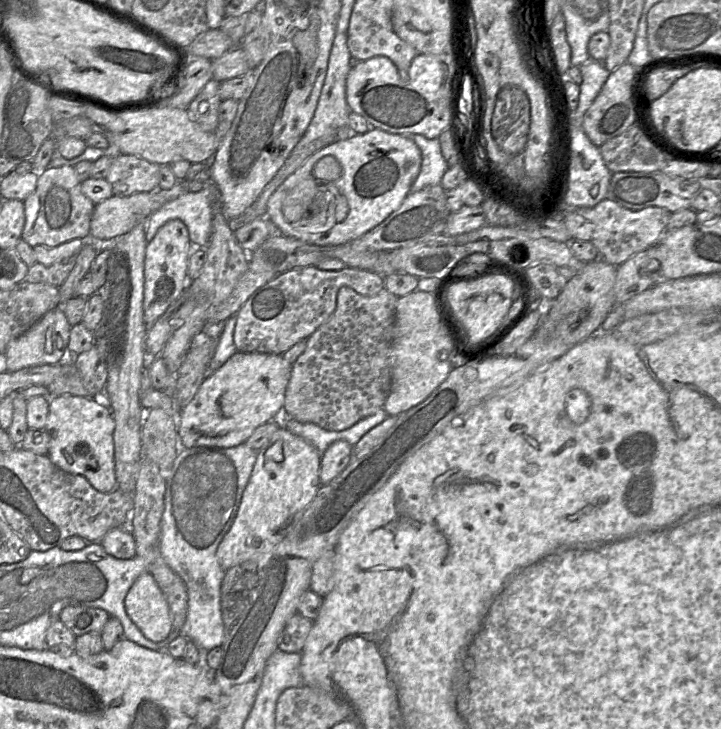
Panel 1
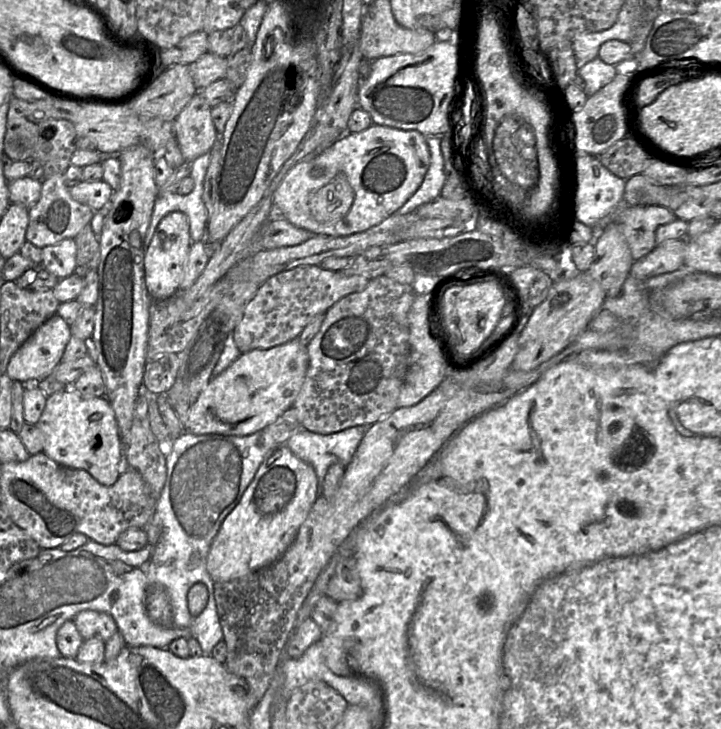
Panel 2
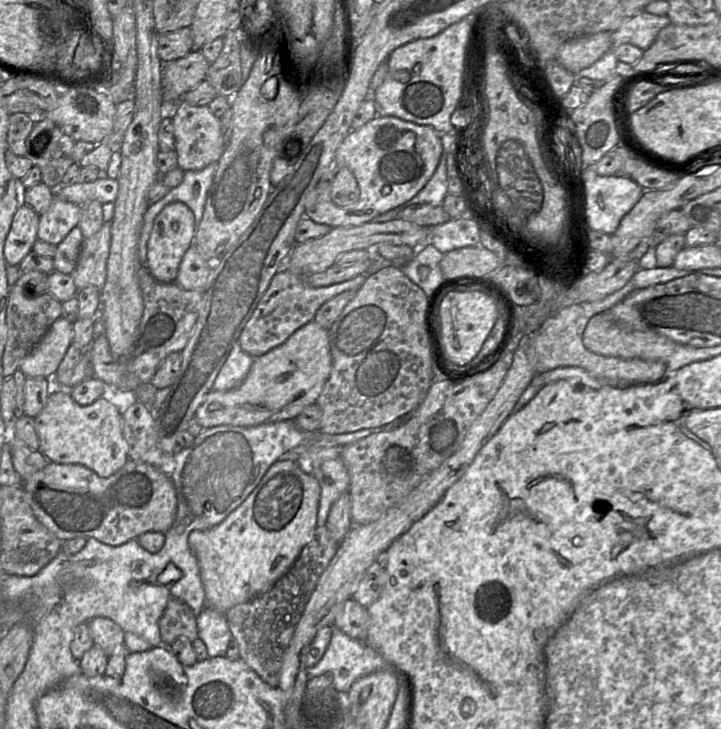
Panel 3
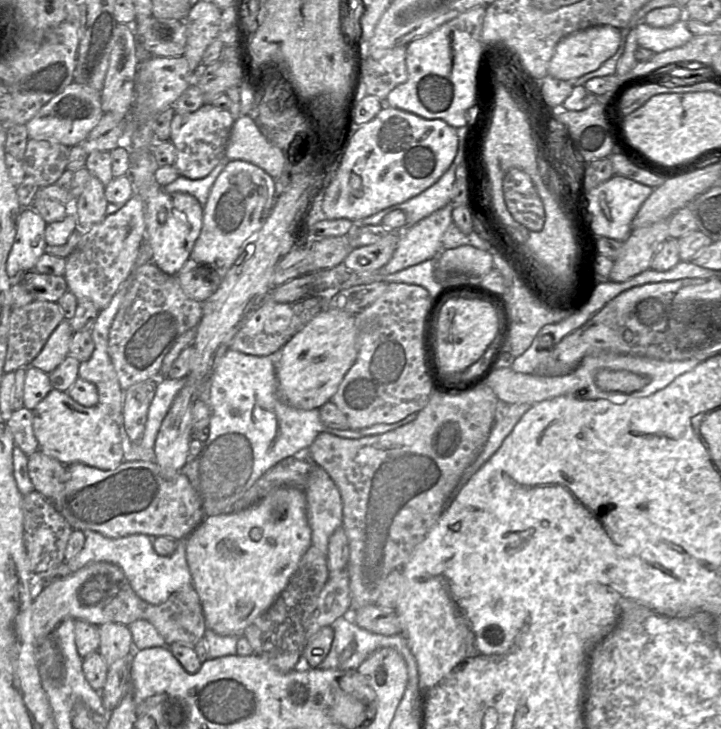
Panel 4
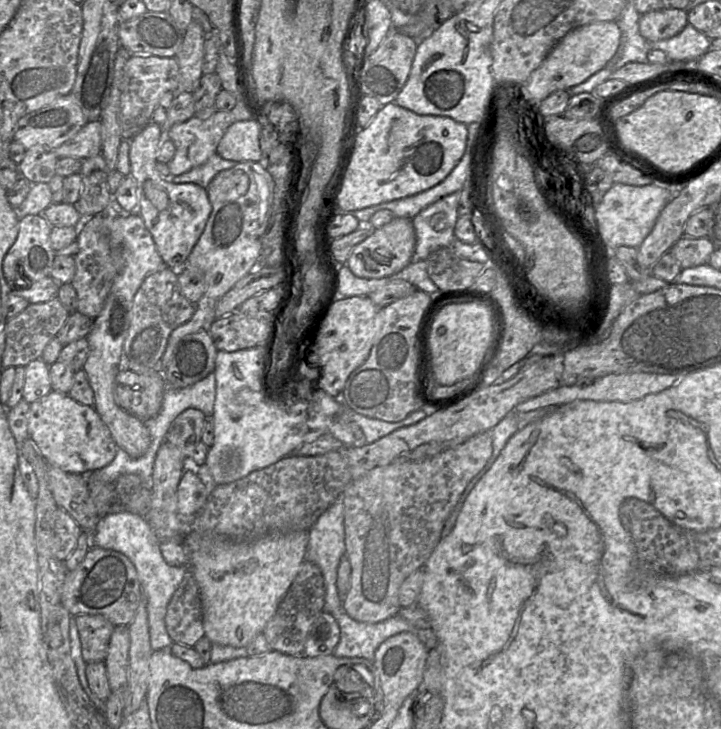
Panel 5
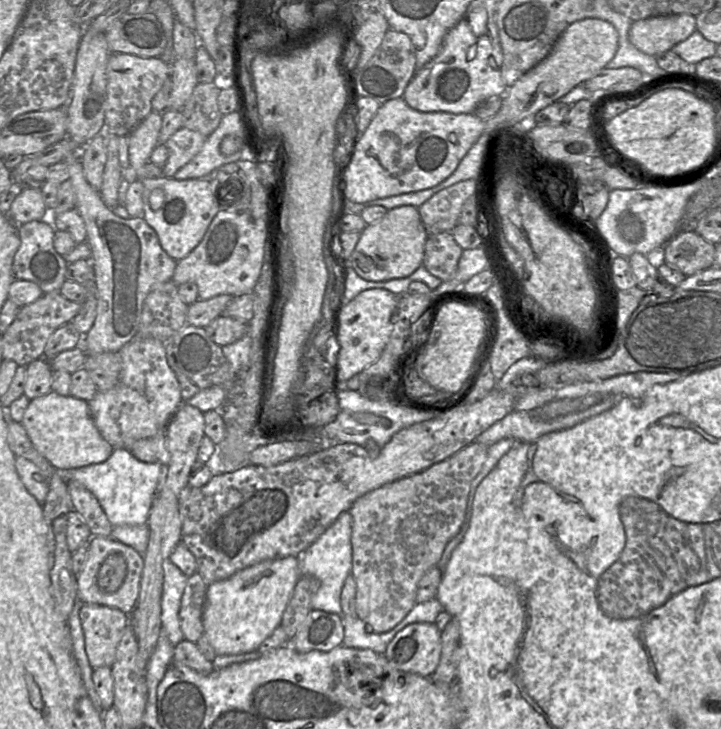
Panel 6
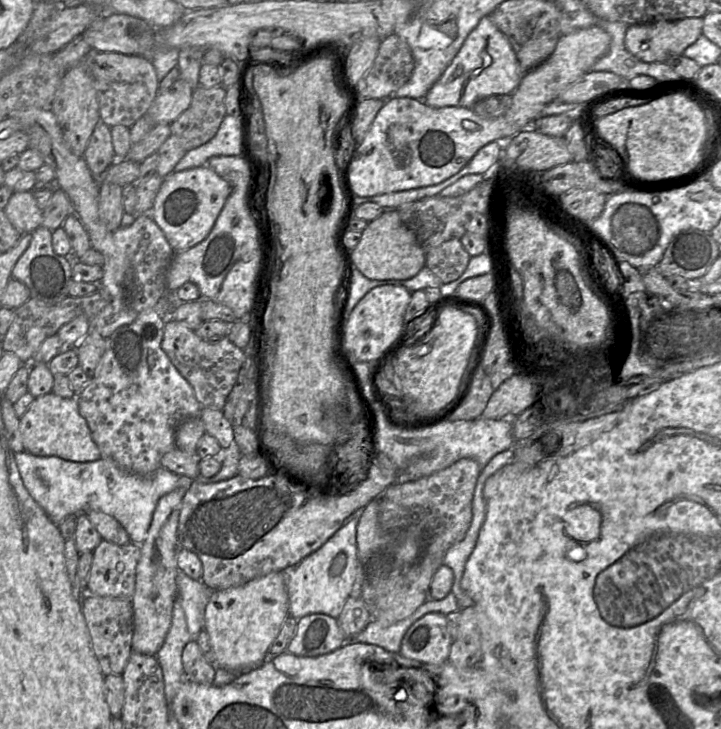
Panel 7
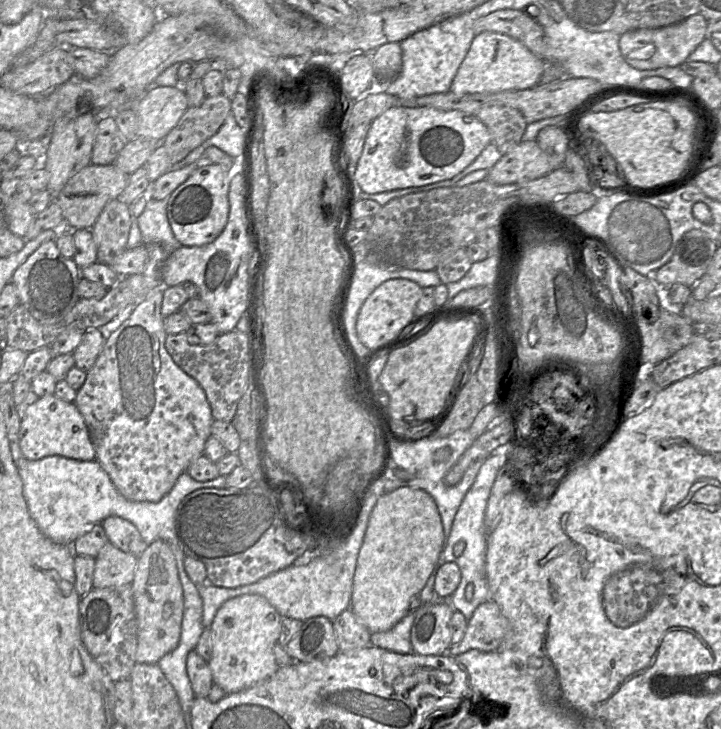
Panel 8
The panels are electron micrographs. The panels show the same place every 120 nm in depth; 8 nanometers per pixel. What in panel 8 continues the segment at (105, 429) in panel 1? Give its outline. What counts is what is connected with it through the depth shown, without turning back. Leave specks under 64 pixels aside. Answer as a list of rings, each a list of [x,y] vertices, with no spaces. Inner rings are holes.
[[[54,394],[39,397],[27,408],[21,419],[18,444],[23,455],[29,460],[54,455],[81,461],[96,458],[88,428],[75,403],[60,399]]]

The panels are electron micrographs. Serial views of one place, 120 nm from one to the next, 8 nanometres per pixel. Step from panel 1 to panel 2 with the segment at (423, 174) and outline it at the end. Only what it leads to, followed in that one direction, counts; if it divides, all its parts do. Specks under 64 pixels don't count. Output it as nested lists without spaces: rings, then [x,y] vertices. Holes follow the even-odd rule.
[[[426,137],[430,152],[430,165],[417,191],[397,210],[397,214],[407,214],[438,197],[446,182],[444,160],[441,153],[441,139]]]

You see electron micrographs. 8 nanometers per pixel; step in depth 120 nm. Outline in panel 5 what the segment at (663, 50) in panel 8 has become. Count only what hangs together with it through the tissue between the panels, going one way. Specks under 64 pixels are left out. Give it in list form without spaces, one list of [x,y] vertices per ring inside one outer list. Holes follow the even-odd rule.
[[[662,9],[643,14],[639,21],[640,34],[648,42],[674,37],[688,24],[687,12],[680,9]]]

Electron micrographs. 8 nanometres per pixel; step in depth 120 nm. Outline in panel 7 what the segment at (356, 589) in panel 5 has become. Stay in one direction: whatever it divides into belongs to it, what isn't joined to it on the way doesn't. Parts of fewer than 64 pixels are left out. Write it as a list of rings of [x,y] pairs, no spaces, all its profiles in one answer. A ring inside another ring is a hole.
[[[462,458],[415,481],[396,482],[379,499],[382,549],[365,565],[361,599],[371,619],[390,626],[409,617],[428,600],[432,577],[447,550],[462,540],[472,519],[472,499],[480,474],[478,463]],[[393,560],[398,567],[392,567]]]

